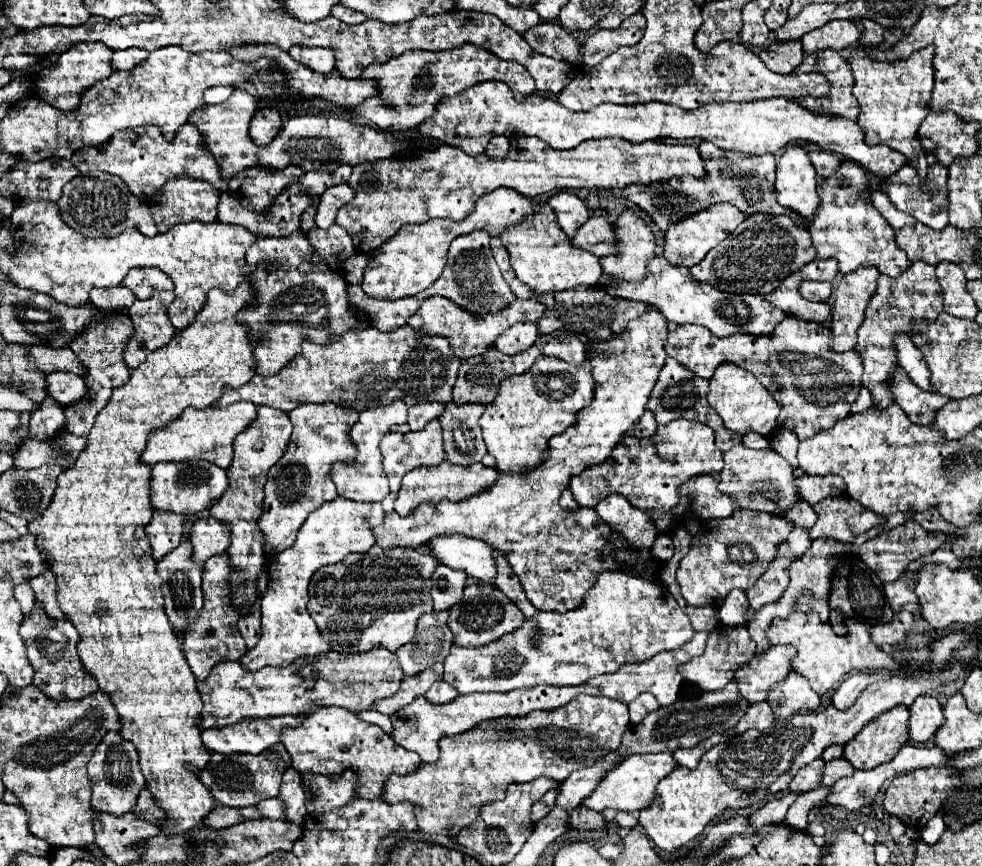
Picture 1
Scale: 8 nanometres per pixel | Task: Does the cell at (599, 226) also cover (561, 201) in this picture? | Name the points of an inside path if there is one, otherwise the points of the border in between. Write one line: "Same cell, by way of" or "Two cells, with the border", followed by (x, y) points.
Two cells, with the border (569, 237), (575, 236), (575, 231), (578, 230), (578, 228), (582, 226), (584, 222), (586, 222), (586, 220), (592, 215), (592, 212)

